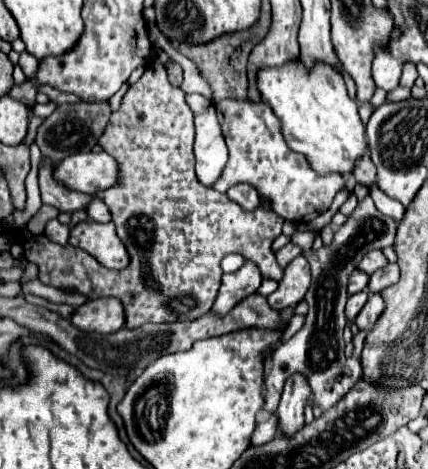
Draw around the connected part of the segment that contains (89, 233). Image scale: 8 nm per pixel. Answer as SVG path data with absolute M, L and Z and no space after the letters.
M83 221L71 229L69 245L87 251L107 269L125 269L127 267L127 249L115 233L111 223Z

